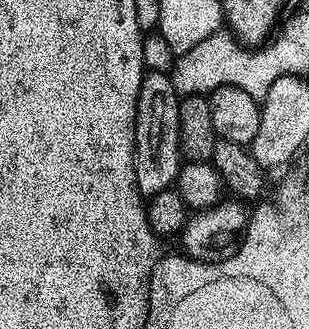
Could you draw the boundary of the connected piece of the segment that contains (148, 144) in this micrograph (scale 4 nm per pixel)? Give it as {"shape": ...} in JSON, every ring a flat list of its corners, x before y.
{"shape":[[145,73,136,105,136,187,141,195,169,189,180,175,180,99,168,74]]}

